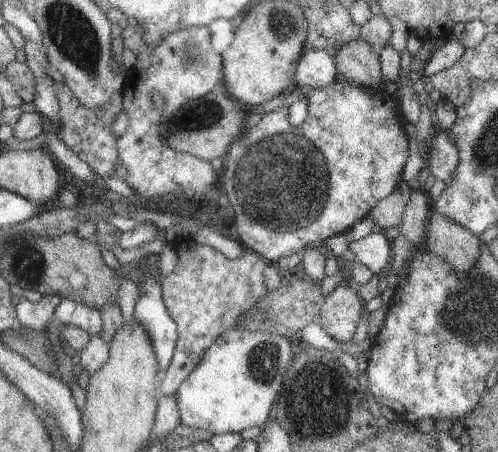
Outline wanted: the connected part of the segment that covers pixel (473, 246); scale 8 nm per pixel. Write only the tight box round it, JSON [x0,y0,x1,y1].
[426,210,482,276]

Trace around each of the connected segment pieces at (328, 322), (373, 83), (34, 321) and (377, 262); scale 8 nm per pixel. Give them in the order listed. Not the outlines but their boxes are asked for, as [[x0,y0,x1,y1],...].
[[317,281,364,344],[335,40,384,89],[15,294,63,330],[349,229,391,274]]

